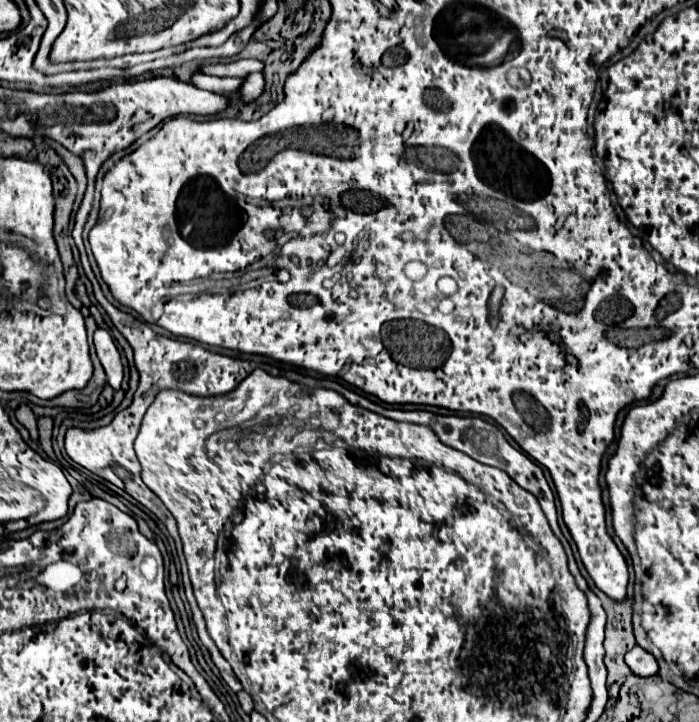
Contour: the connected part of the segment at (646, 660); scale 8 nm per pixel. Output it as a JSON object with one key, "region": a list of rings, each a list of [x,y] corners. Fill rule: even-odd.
{"region":[[[634,646],[626,654],[626,664],[628,664],[630,672],[634,676],[640,676],[640,678],[648,678],[648,676],[654,676],[658,672],[656,658],[652,654],[648,654],[646,650],[642,650],[640,646]]]}

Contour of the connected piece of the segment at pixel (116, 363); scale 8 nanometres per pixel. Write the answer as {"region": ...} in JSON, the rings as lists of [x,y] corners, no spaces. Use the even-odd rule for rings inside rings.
{"region":[[[96,330],[94,334],[94,346],[96,346],[96,354],[106,370],[106,376],[108,376],[108,384],[116,390],[120,390],[120,384],[122,384],[122,362],[120,362],[120,354],[110,338],[110,334],[106,330]]]}

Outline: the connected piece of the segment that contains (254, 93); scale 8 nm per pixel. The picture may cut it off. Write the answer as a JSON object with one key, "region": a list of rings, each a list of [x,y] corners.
{"region":[[[254,72],[254,74],[248,74],[246,76],[246,82],[240,86],[240,92],[242,92],[242,98],[246,102],[258,98],[262,92],[264,92],[264,76],[260,72]]]}

